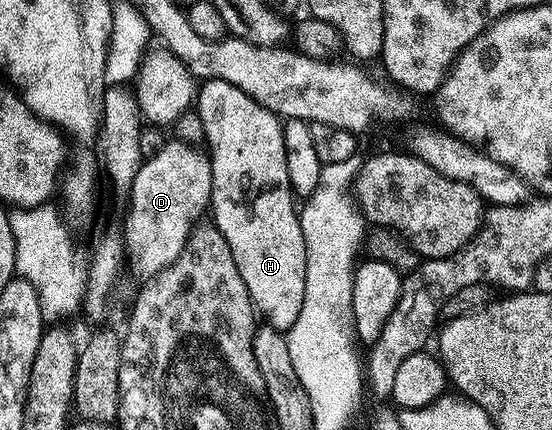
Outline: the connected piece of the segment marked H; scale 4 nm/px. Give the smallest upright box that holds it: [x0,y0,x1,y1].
[194,80,306,333]

